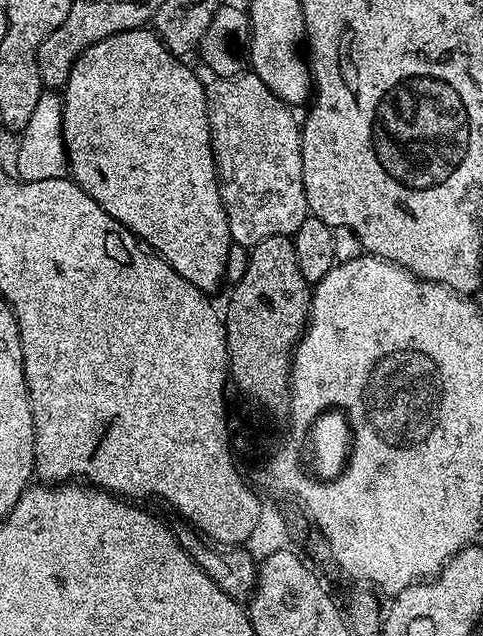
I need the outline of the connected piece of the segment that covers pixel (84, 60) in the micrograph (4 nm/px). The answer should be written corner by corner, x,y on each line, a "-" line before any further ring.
149,27
124,30
120,34
112,34
84,50
78,56
78,60
72,66
68,74
66,87
61,89
62,101
62,137
66,143
66,155
68,157
68,172
77,184
99,204
103,210
116,222
120,222
137,236
147,248
158,253
166,265
180,278
188,278
192,286
199,288
201,292
213,293
213,288
223,283
226,275
226,255
231,246
230,231
228,230
228,218
222,205
222,195
218,193
218,169
214,166
214,147
210,144
210,119
206,113
206,95
204,86
198,81
198,73
192,67
186,65
185,59
179,58
164,46
164,42
158,33

